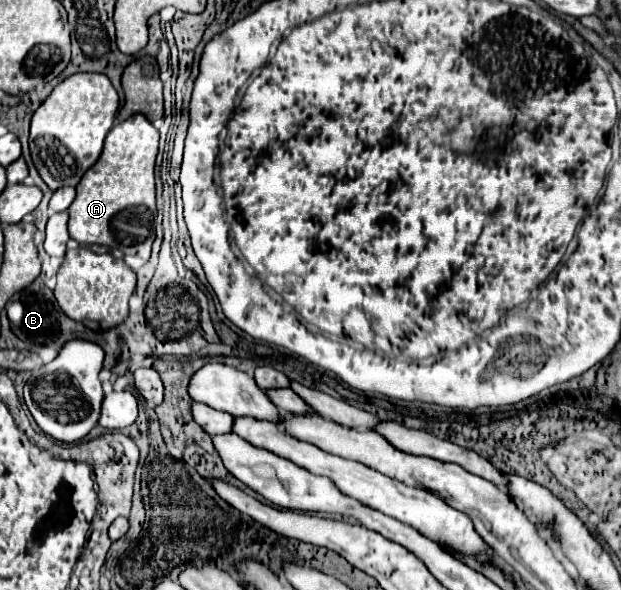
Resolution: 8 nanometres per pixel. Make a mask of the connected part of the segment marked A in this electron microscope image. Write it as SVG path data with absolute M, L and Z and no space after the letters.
M141 113L133 115L131 119L125 119L123 123L115 125L107 137L105 147L99 157L99 161L83 175L83 179L77 185L77 197L71 203L69 209L69 235L83 243L83 245L107 245L111 249L121 249L123 253L139 255L141 259L151 257L151 245L155 239L155 217L157 217L157 205L155 205L155 157L159 147L159 131L143 117Z

